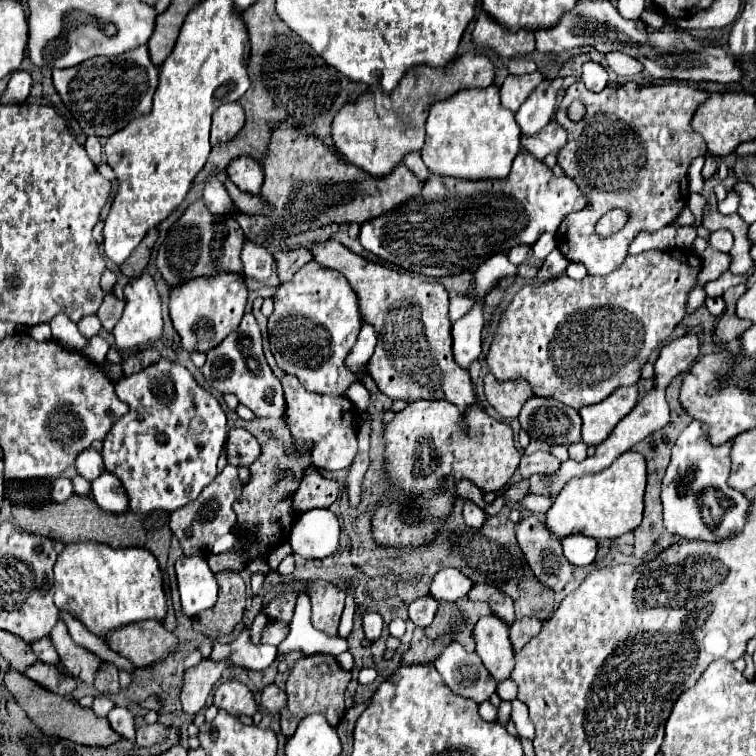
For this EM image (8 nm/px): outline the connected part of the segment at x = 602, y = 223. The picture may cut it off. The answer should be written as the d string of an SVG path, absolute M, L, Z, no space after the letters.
M620 208L610 210L608 214L604 214L604 216L598 220L596 232L600 232L600 234L604 234L604 232L614 234L614 232L618 232L620 228L624 228L624 224L628 222L628 216L630 216L630 214L628 214L626 210L620 210Z

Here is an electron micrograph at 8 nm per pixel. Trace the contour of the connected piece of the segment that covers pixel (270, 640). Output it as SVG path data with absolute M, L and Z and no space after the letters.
M274 622L274 624L268 624L264 628L264 634L262 634L262 642L264 644L272 644L272 646L278 646L288 634L288 626L280 626L280 622Z

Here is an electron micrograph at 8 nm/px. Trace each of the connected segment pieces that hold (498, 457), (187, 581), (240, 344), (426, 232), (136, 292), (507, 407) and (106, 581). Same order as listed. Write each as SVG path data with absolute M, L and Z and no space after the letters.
M448 400L410 402L386 426L384 440L386 440L386 454L384 454L386 472L390 474L392 482L396 482L406 492L414 492L418 498L412 504L412 508L422 508L422 510L426 510L426 516L432 516L432 518L448 516L450 506L454 502L454 482L456 480L466 478L466 480L474 482L482 492L498 492L512 478L512 474L520 462L520 452L514 446L510 424L490 418L478 406L472 406L466 412L460 412Z
M180 556L174 568L178 576L182 612L186 616L196 616L216 604L218 586L206 558Z
M244 314L236 332L208 352L206 364L200 368L206 382L222 392L234 394L242 406L250 408L258 418L280 418L284 414L284 394L280 380L272 374L262 352L262 336L252 314Z
M520 152L504 182L452 182L452 178L436 178L432 174L424 184L420 198L414 198L412 202L406 202L404 206L398 206L384 216L366 222L360 230L358 240L364 250L394 266L440 278L460 272L474 272L476 266L484 262L484 258L490 258L496 252L508 252L518 244L532 246L540 234L556 234L560 222L570 212L582 210L584 206L586 198L570 178L556 178L552 170L548 170L538 158Z
M142 274L138 278L134 278L126 288L126 308L124 314L120 318L120 322L114 328L114 338L116 338L116 350L118 352L126 352L126 350L134 350L140 348L144 344L156 342L162 336L162 314L160 314L160 296L156 290L156 284L152 280L150 274Z
M490 372L484 376L484 392L486 392L490 406L502 418L518 418L526 400L534 396L528 382L524 382L524 380L500 382Z
M76 542L64 548L62 554L58 554L58 560L54 564L54 602L56 608L62 612L72 614L76 620L80 620L88 632L92 632L96 638L106 642L106 636L122 626L128 626L132 622L142 620L164 620L166 616L166 594L162 586L162 574L158 568L156 558L144 550L144 548L110 548L106 544L98 542Z

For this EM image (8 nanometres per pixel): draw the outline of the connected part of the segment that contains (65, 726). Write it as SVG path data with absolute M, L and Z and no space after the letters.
M12 668L4 676L4 686L16 698L16 702L22 706L22 710L30 716L30 720L46 736L60 736L64 740L72 740L76 744L88 744L88 746L110 746L116 740L120 740L120 736L108 728L106 718L96 718L90 708L82 708L72 698L64 698L64 696L44 690L42 686L38 686L36 682L32 682L30 678L26 678L24 674L20 674Z

